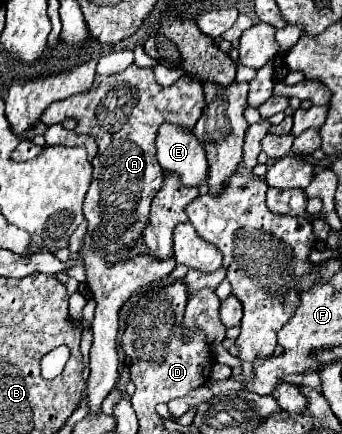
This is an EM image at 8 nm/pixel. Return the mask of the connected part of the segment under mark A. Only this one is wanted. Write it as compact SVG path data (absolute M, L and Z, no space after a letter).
M132 64L130 68L126 68L120 74L114 76L96 76L94 78L94 88L86 94L86 96L70 96L70 100L62 100L58 104L52 104L52 108L46 108L46 116L42 118L44 124L56 124L62 122L68 116L78 120L78 126L74 128L74 132L78 134L88 134L94 136L98 142L98 154L92 160L92 184L90 190L86 194L84 200L84 216L88 220L88 230L82 242L82 248L78 252L78 260L84 264L86 270L86 284L92 290L98 306L96 306L96 314L94 314L94 322L92 322L92 332L94 332L94 342L90 348L90 378L86 382L86 390L84 390L84 400L88 402L88 414L100 414L100 406L102 400L108 396L108 392L114 388L116 380L118 380L118 322L120 322L120 310L122 306L134 296L138 294L144 286L152 284L154 280L162 280L164 276L168 276L174 270L174 260L164 260L158 262L146 254L138 254L138 256L126 256L114 264L106 262L106 254L130 254L132 248L136 248L142 240L142 232L148 226L148 218L150 218L150 202L156 196L156 192L160 190L162 182L164 182L164 172L162 168L158 168L156 162L156 132L162 124L172 124L172 126L180 126L184 130L192 130L194 124L198 122L202 108L204 108L204 92L202 92L202 84L196 78L188 78L182 76L176 84L164 88L154 80L152 68L140 68L136 64Z

